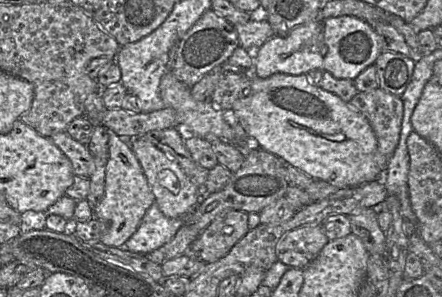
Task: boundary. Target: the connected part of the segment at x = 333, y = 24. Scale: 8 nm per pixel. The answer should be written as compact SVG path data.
M353 16L316 18L294 28L285 37L273 36L259 47L254 72L265 79L276 73L302 75L310 71L330 72L337 79L352 79L374 65L382 53L381 37L372 24Z

